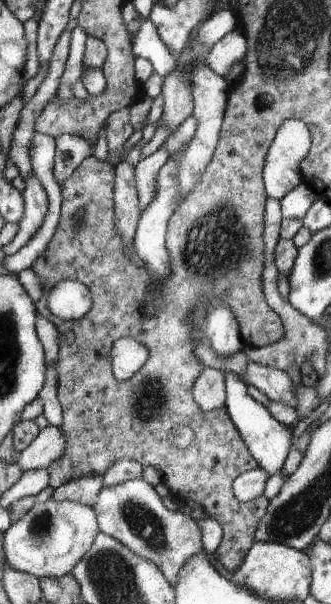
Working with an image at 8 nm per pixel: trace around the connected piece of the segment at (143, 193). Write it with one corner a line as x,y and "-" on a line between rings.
165,140
163,144
147,158
141,158
135,167
135,188
139,194
139,208
141,213
147,209
147,206
155,200
157,194
157,176
165,162
167,162
168,154
165,150

